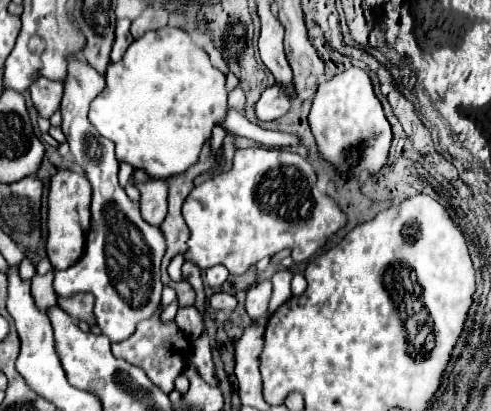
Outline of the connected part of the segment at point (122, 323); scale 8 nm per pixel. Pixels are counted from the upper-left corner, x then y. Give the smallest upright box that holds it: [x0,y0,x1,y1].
[61,59,165,341]

